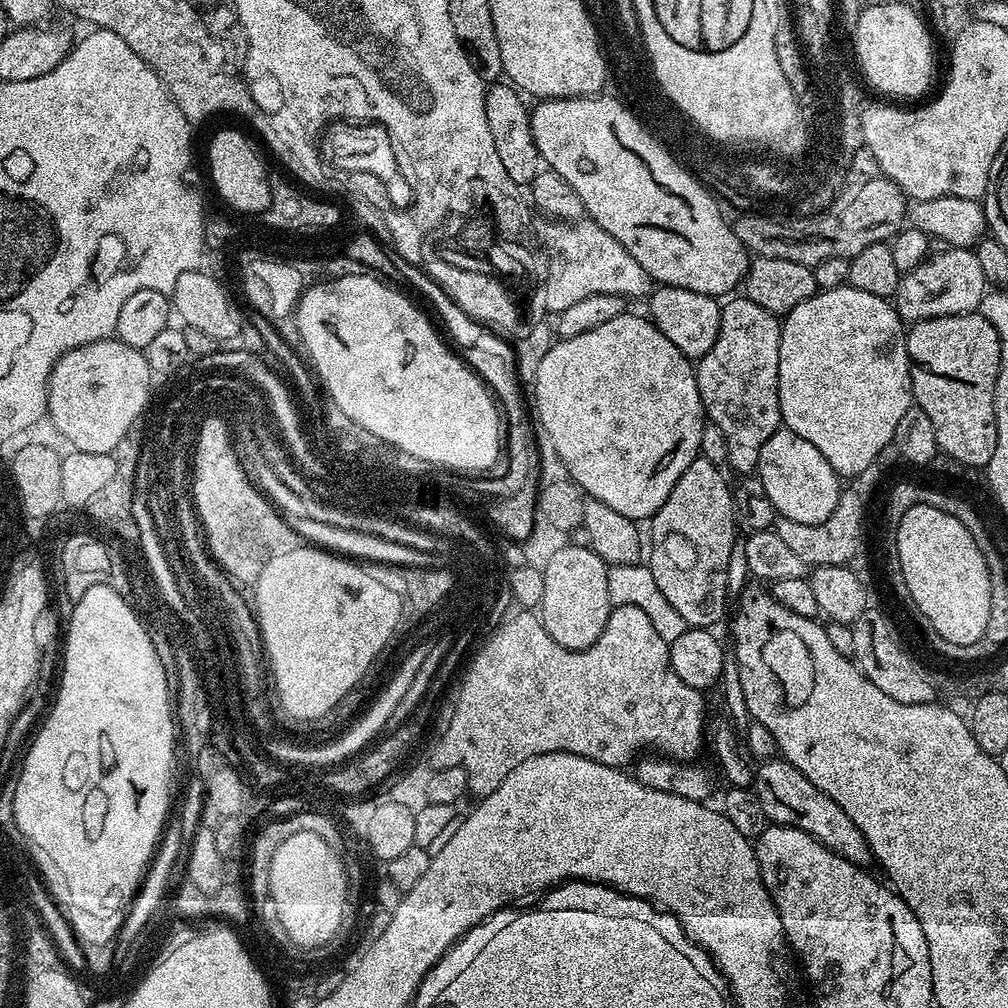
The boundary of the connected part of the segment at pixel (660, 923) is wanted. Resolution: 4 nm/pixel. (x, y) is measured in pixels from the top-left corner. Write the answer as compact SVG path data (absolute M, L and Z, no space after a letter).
M578 885L563 888L561 891L554 890L543 903L542 910L587 910L590 914L603 914L609 918L636 920L636 924L645 924L648 928L653 928L656 936L660 936L660 940L664 940L664 944L668 944L668 948L672 948L672 952L680 952L680 956L684 956L684 960L688 960L688 964L692 964L692 968L696 968L696 976L700 976L700 980L704 980L704 984L708 984L708 988L712 988L712 992L716 992L716 996L721 996L725 991L723 988L724 976L718 970L711 974L708 972L708 966L700 966L702 964L700 958L706 951L689 939L676 916L663 909L653 907L651 903L640 904L637 903L637 900L623 900L620 896L615 896L610 887L593 888L590 885Z

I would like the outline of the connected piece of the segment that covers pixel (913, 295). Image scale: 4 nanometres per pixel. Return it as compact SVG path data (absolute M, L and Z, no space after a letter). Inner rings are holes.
M949 248L933 251L917 268L900 277L894 307L905 322L929 320L939 316L957 316L979 309L989 282L982 274L975 251L971 248Z

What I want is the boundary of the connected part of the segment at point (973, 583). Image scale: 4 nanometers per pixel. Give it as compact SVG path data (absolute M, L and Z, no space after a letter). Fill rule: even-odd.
M926 504L914 505L903 514L896 530L897 554L901 572L906 580L910 597L917 603L918 612L930 620L930 626L951 644L966 646L984 639L986 620L990 613L990 574L982 551L974 544L969 530L958 518L943 513Z

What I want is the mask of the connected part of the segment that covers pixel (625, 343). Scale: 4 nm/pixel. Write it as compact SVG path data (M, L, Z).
M625 314L618 318L610 318L610 322L602 322L602 326L594 326L594 330L586 330L582 334L577 336L570 336L567 338L560 338L555 341L552 345L552 349L546 354L546 358L542 358L542 363L538 366L538 374L535 380L531 381L530 388L532 388L532 402L530 398L530 404L533 408L536 407L536 416L540 419L540 432L539 435L545 436L548 439L548 444L552 447L551 455L558 461L559 467L564 467L566 471L567 479L571 480L573 484L576 484L580 488L580 491L585 497L592 497L597 499L598 502L604 503L611 510L617 511L618 514L624 515L626 518L633 522L641 522L640 520L647 521L651 518L656 511L662 506L662 502L666 502L666 498L670 494L670 490L674 490L674 482L678 482L678 478L686 470L686 466L690 466L690 462L697 459L698 453L700 452L700 439L706 434L706 417L704 414L704 404L700 400L698 394L698 384L696 382L696 369L693 361L689 357L682 354L682 350L678 350L678 346L674 346L674 342L670 342L670 338L666 338L666 334L662 334L652 325L651 319L647 315L641 314L641 316L631 316L631 314Z

